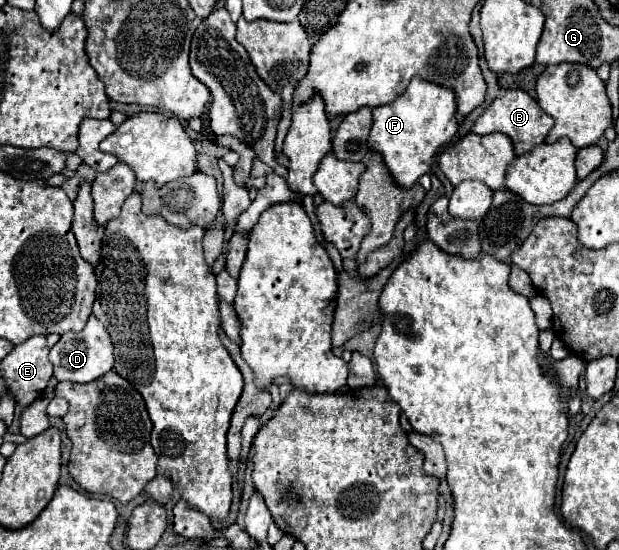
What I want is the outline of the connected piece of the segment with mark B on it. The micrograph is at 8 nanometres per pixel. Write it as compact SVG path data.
M505 89L499 93L499 97L477 117L473 123L473 133L477 135L489 135L493 131L505 133L513 141L513 149L517 155L523 155L531 151L535 145L541 145L553 127L553 119L543 113L543 109L537 105L535 99L531 99L525 91L521 89Z

